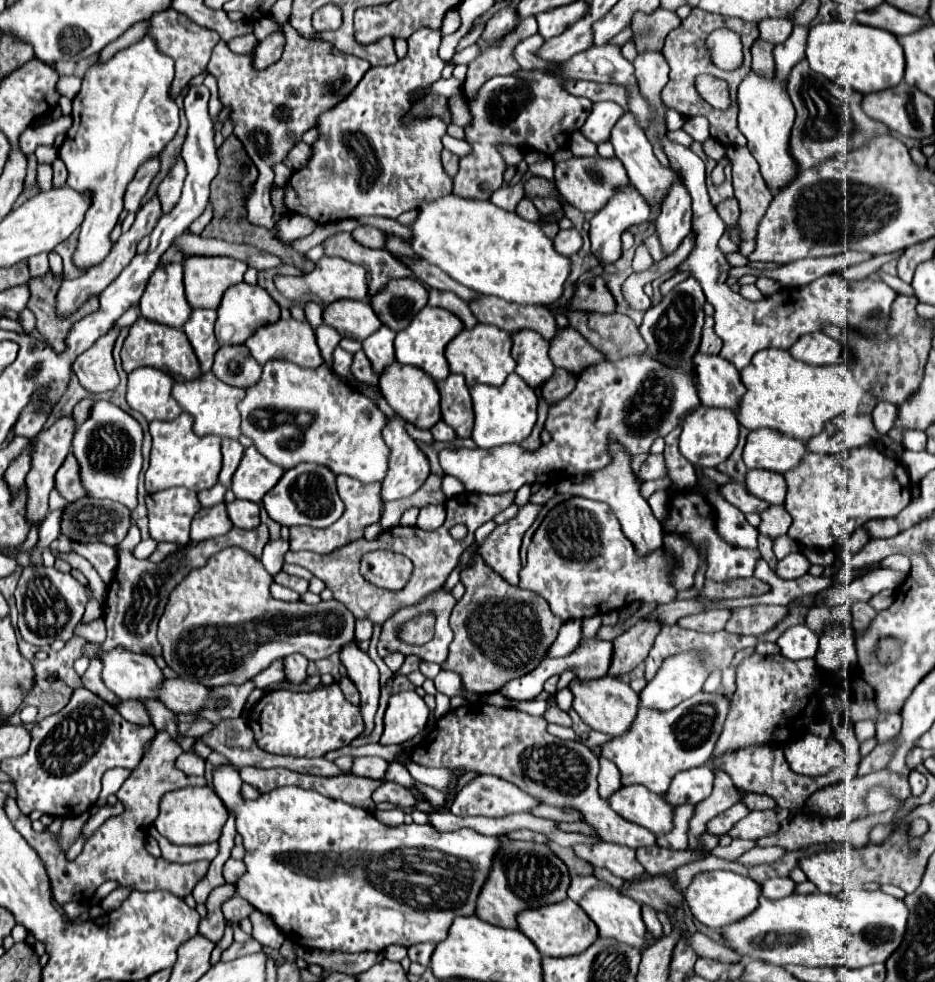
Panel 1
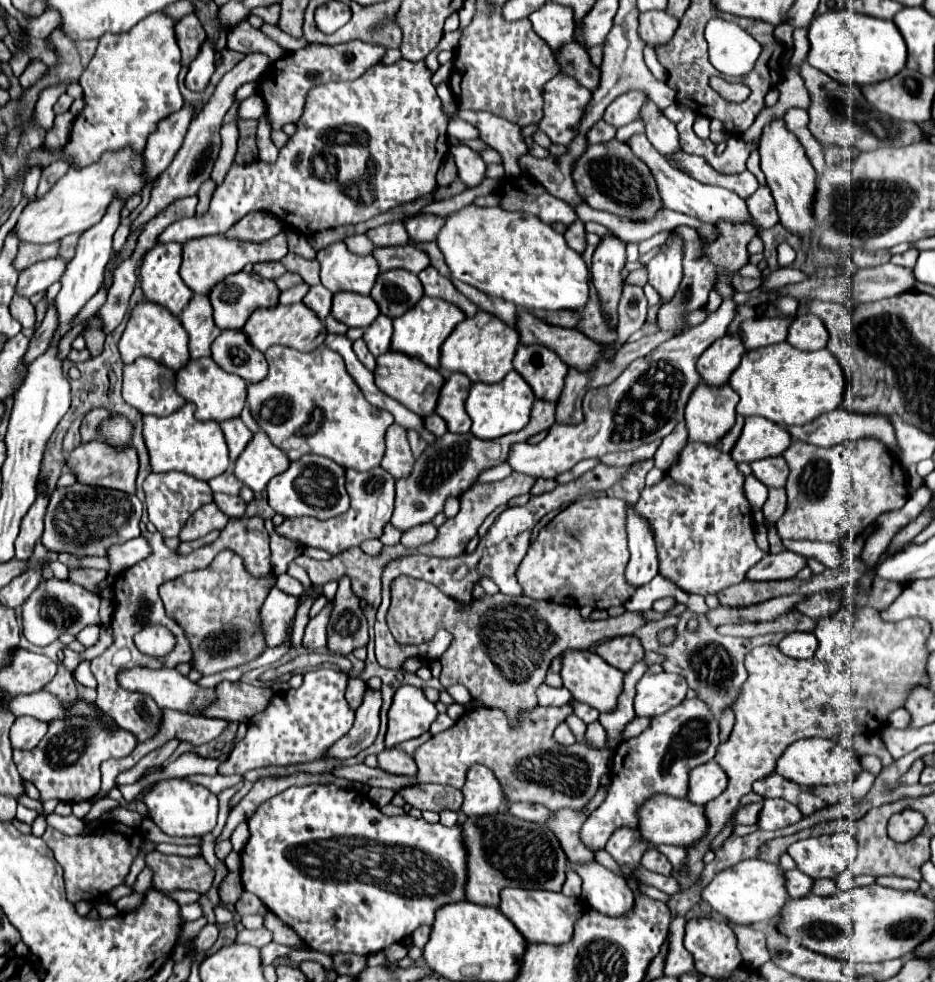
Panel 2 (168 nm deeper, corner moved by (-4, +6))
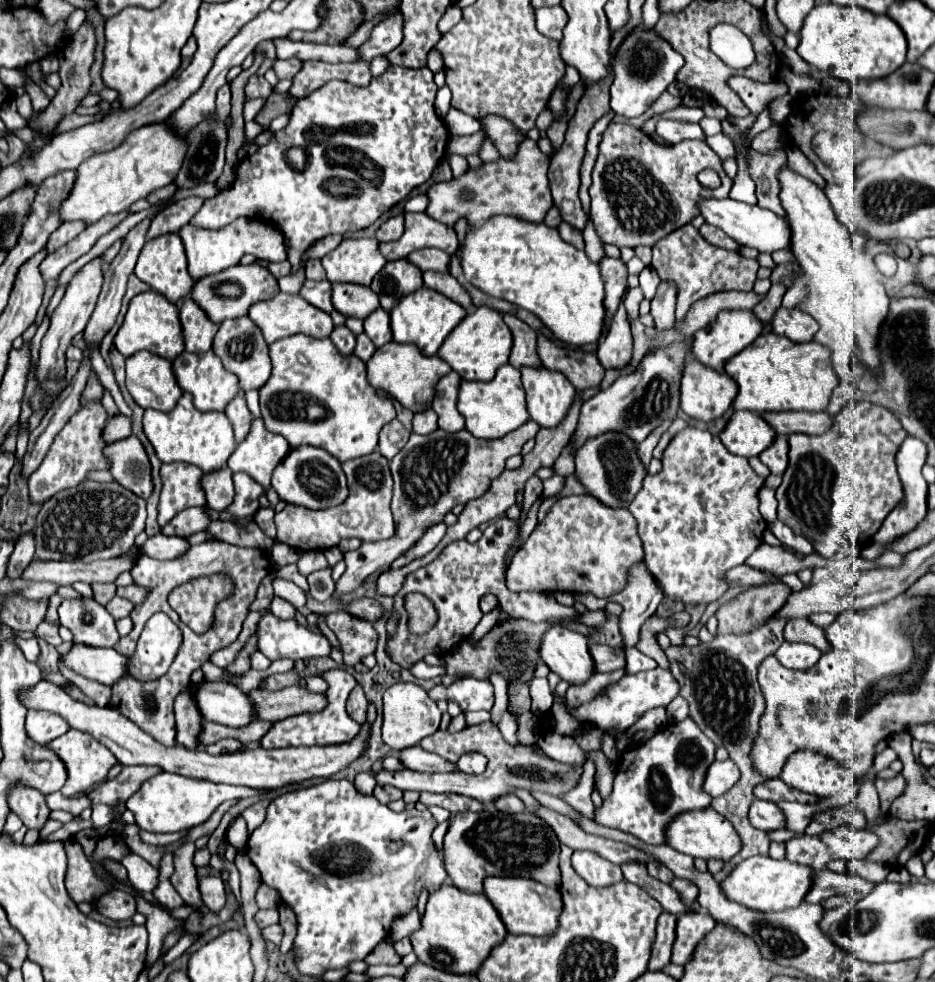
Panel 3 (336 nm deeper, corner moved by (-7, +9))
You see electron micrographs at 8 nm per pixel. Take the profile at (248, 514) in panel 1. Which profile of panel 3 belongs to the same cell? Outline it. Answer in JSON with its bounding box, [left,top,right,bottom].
[200,466,234,512]

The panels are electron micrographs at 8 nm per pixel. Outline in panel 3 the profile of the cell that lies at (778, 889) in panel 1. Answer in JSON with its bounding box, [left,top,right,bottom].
[804,870,874,904]

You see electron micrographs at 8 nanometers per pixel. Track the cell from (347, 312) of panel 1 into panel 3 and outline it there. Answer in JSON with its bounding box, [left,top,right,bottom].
[332,284,380,320]

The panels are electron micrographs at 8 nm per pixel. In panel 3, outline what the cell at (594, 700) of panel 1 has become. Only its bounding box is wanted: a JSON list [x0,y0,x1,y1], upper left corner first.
[538,624,592,684]

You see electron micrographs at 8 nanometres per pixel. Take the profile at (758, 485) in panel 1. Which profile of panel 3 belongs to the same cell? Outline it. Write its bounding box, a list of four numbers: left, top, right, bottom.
[760,436,788,474]

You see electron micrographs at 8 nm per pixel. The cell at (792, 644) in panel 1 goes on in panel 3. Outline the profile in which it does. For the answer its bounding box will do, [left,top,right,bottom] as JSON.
[774,642,822,670]

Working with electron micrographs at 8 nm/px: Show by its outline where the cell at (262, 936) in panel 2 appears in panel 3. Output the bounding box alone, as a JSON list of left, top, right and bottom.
[262,924,284,944]

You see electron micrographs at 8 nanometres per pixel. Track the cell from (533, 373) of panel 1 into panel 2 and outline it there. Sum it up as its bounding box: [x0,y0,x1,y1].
[515,343,567,401]

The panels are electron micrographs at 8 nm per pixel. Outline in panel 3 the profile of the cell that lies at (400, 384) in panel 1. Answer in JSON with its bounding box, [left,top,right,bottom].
[366,342,452,412]

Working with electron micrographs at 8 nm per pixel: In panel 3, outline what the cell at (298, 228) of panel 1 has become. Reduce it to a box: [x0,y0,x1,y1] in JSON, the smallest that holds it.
[180,218,286,280]

